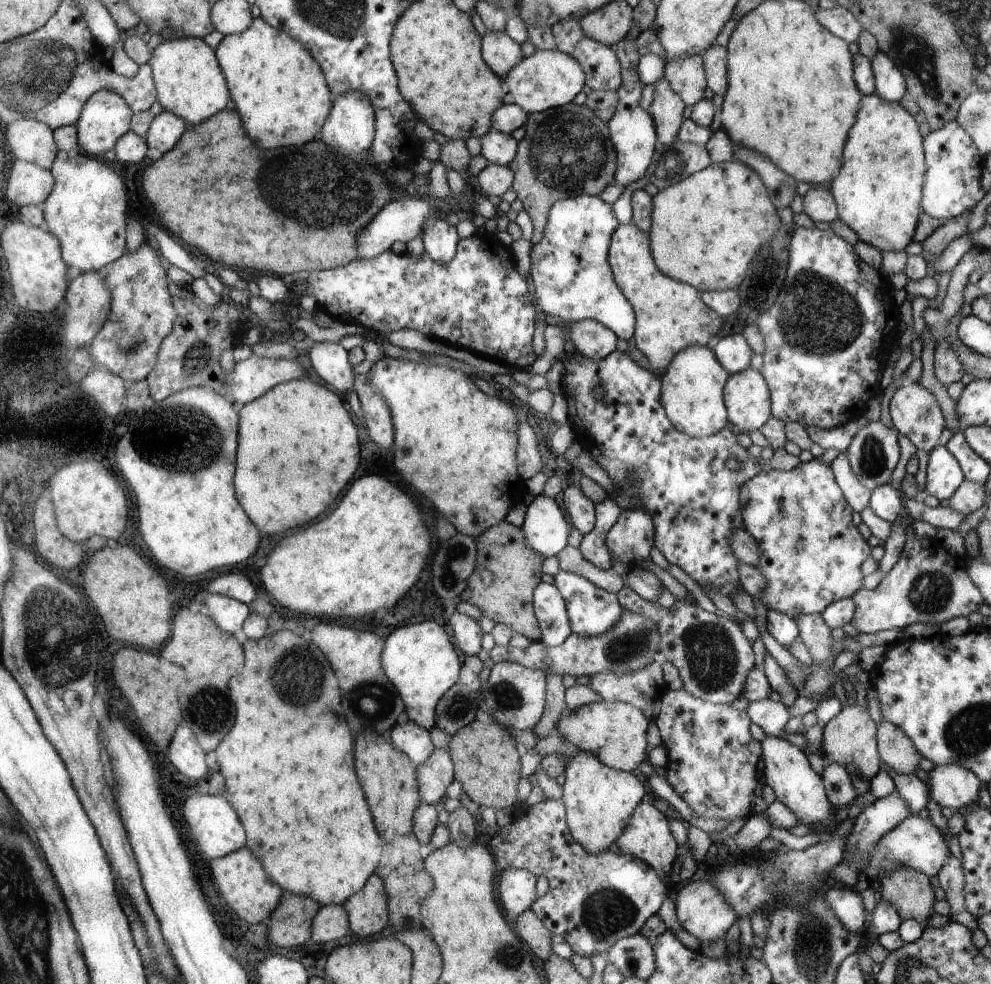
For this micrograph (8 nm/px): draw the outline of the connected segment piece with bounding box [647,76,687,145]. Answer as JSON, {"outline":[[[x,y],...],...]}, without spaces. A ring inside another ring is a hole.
{"outline":[[[666,78],[653,83],[655,99],[647,110],[654,117],[658,129],[659,143],[669,145],[679,138],[679,130],[684,122],[684,108],[687,104],[679,94],[671,88]]]}

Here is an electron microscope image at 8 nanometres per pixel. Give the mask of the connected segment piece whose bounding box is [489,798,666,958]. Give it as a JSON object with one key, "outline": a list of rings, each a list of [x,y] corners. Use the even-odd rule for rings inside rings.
{"outline":[[[544,799],[542,802],[539,802],[535,805],[525,805],[521,807],[515,814],[515,818],[509,825],[500,827],[497,830],[497,833],[491,835],[490,839],[490,848],[494,855],[496,855],[496,860],[498,860],[499,870],[503,871],[505,868],[510,867],[511,869],[526,869],[528,872],[535,873],[537,876],[543,875],[549,880],[550,890],[543,897],[538,898],[538,902],[532,906],[532,910],[535,912],[535,915],[539,917],[541,921],[549,929],[553,935],[560,935],[566,942],[572,947],[572,950],[580,956],[586,956],[586,958],[591,958],[594,955],[602,955],[605,957],[609,948],[618,940],[623,939],[624,937],[629,937],[630,935],[635,935],[640,933],[643,928],[643,924],[651,918],[652,914],[657,914],[666,898],[666,886],[662,882],[659,873],[651,867],[651,865],[646,864],[643,860],[640,860],[638,857],[626,854],[626,853],[612,853],[609,850],[604,852],[593,854],[588,852],[587,849],[575,840],[575,837],[572,836],[572,832],[567,824],[567,807],[564,804],[563,799]]]}

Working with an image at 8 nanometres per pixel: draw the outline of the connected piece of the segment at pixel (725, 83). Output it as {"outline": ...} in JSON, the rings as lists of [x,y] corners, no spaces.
{"outline":[[[712,45],[701,55],[708,88],[714,94],[726,95],[727,88],[730,86],[730,77],[727,71],[727,48],[721,45]]]}

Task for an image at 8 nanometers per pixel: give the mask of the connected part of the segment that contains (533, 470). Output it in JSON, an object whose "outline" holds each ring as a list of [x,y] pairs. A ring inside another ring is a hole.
{"outline":[[[517,406],[519,413],[518,426],[518,446],[516,447],[516,463],[520,478],[525,482],[532,478],[534,474],[538,474],[542,470],[542,458],[538,451],[538,442],[536,441],[536,433],[528,421],[526,421],[526,411],[522,406]]]}

